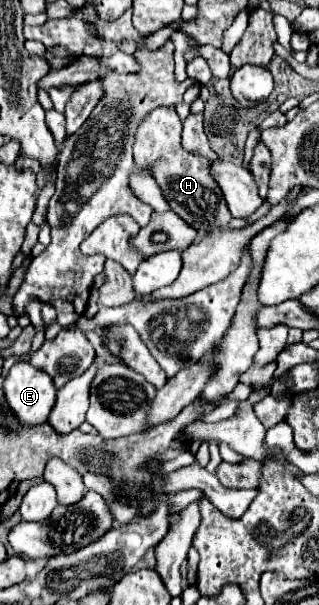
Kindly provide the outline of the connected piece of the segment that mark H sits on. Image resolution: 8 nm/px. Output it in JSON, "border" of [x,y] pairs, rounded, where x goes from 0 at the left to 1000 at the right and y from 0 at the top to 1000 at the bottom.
{"border":[[[505,175],[492,182],[473,182],[455,192],[455,202],[429,208],[417,264],[436,278],[473,281],[536,347],[555,350],[592,374],[605,374],[630,387],[649,387],[668,377],[705,377],[724,364],[724,354],[680,301],[655,288],[655,264],[624,261],[624,255],[586,251],[567,241],[567,220],[571,202],[542,175]]]}

